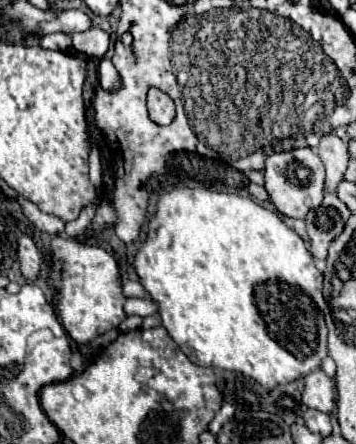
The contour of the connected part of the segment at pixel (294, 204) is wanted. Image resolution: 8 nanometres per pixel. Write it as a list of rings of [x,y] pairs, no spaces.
[[[309,147],[271,155],[265,161],[265,189],[277,211],[293,219],[305,219],[309,209],[319,207],[323,201],[323,179],[325,179],[325,171],[321,169],[323,165],[317,153],[313,153]]]

